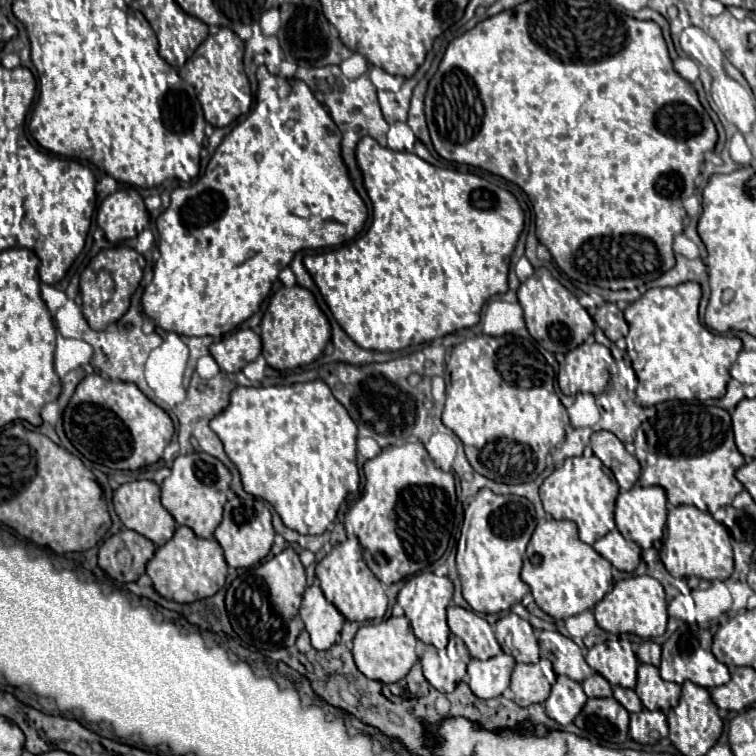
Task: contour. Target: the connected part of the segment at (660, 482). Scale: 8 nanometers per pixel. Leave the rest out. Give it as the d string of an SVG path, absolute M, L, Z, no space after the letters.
M672 402L672 406L658 412L654 436L656 442L648 442L646 432L638 430L634 438L636 458L642 466L640 484L662 486L670 504L690 504L714 514L718 508L732 504L734 496L744 490L734 476L744 458L734 444L730 414L726 410L700 402Z

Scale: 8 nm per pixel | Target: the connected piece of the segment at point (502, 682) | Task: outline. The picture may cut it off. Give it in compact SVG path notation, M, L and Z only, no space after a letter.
M498 654L488 660L470 660L468 664L468 686L478 698L496 698L508 684L514 668L514 658L510 654Z

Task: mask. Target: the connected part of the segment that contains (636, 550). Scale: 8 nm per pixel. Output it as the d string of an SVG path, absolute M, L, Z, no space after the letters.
M612 530L600 540L596 540L594 550L622 572L636 570L640 562L640 554L642 554L642 548L636 542L630 544L618 530Z

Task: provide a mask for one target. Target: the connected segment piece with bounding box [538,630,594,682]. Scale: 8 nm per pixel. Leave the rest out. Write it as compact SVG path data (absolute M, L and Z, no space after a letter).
M542 630L538 632L538 644L542 658L548 658L552 662L557 675L582 682L584 678L590 678L594 674L594 670L586 664L582 650L574 644L572 638L566 638L560 632Z

